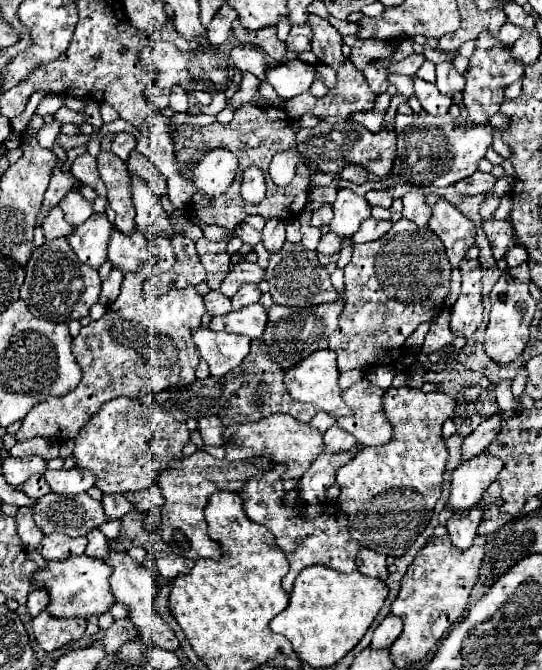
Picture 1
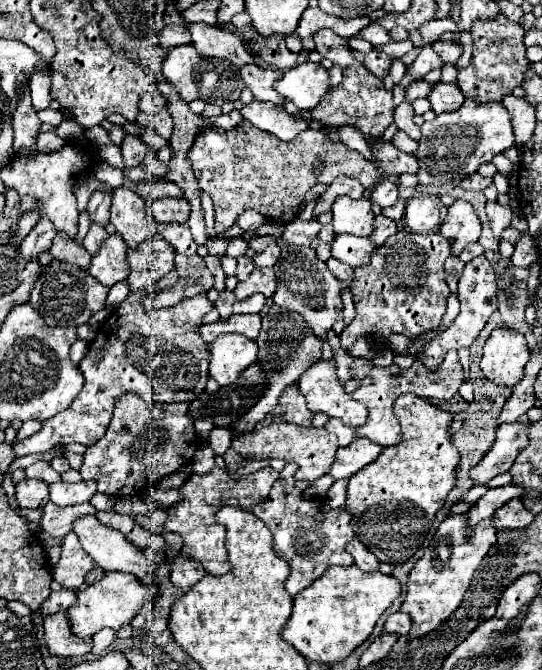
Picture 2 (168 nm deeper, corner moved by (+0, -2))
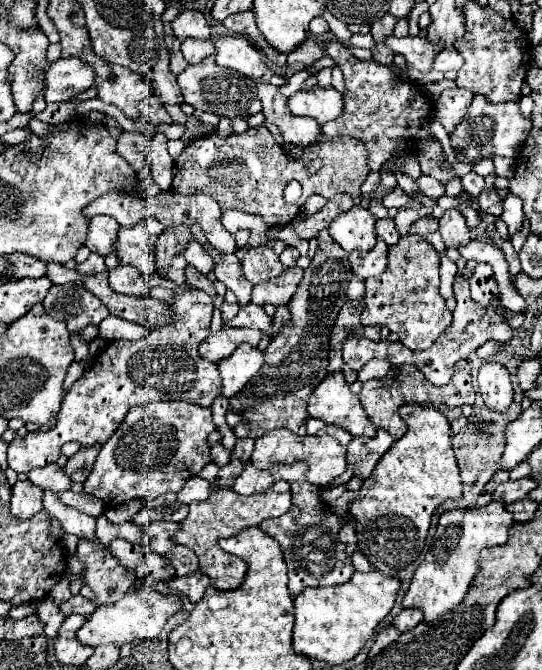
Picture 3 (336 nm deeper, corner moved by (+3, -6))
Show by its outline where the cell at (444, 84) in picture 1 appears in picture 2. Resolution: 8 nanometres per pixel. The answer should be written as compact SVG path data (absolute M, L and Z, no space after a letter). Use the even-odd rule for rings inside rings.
M454 38L454 40L438 40L438 42L432 44L432 48L436 48L438 54L440 54L440 58L442 58L446 64L450 64L450 66L456 64L456 60L460 58L460 54L462 54L462 50L464 50L458 38Z

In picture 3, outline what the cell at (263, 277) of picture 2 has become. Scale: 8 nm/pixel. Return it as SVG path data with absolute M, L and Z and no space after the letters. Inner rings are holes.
M291 266L285 268L281 276L277 276L277 280L267 280L265 284L257 284L253 286L251 292L251 302L253 304L273 304L273 306L285 306L291 296L295 294L299 282L301 282L303 270L299 266Z

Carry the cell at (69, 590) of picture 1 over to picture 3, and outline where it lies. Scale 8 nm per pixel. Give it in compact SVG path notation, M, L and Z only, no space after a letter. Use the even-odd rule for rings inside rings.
M153 586L131 588L115 604L99 604L97 610L93 614L89 614L87 622L79 628L77 640L83 644L89 644L89 646L101 646L101 644L123 646L127 642L153 640L163 630L167 618L171 614L175 614L177 610L181 610L181 598L175 594L157 592Z

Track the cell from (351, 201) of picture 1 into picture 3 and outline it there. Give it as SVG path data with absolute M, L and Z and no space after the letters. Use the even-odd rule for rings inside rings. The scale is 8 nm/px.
M353 206L329 224L331 238L347 252L351 250L371 250L375 240L375 218L363 206Z

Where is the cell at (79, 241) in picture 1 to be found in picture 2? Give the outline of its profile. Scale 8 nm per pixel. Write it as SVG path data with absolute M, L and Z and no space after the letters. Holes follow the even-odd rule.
M120 234L108 236L104 248L92 258L90 274L102 282L104 286L114 286L116 282L124 282L130 274L128 260L126 260L128 246L120 240Z

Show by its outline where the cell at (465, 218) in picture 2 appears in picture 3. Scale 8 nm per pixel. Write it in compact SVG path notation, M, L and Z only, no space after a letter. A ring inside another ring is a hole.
M447 210L439 220L439 232L443 236L445 248L459 248L471 242L471 232L459 210Z

